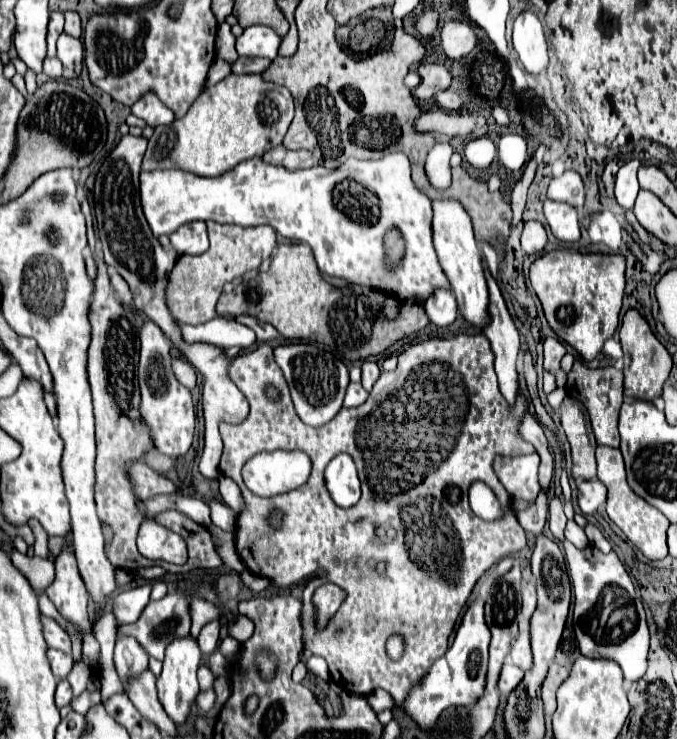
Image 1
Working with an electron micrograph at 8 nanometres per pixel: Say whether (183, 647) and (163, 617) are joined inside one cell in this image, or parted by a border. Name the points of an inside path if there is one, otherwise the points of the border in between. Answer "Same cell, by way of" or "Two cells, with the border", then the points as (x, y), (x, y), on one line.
Two cells, with the border (162, 661), (164, 660), (164, 653), (168, 643), (171, 643), (175, 638), (185, 637), (190, 633)

